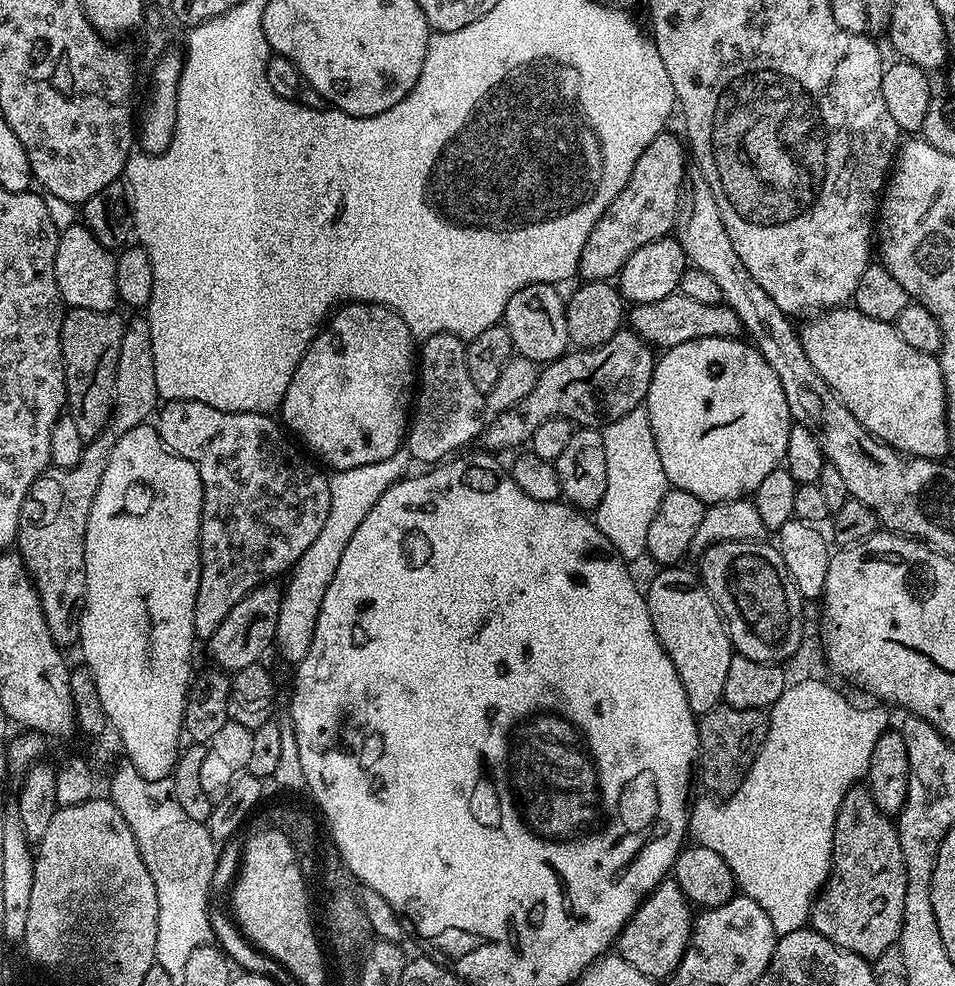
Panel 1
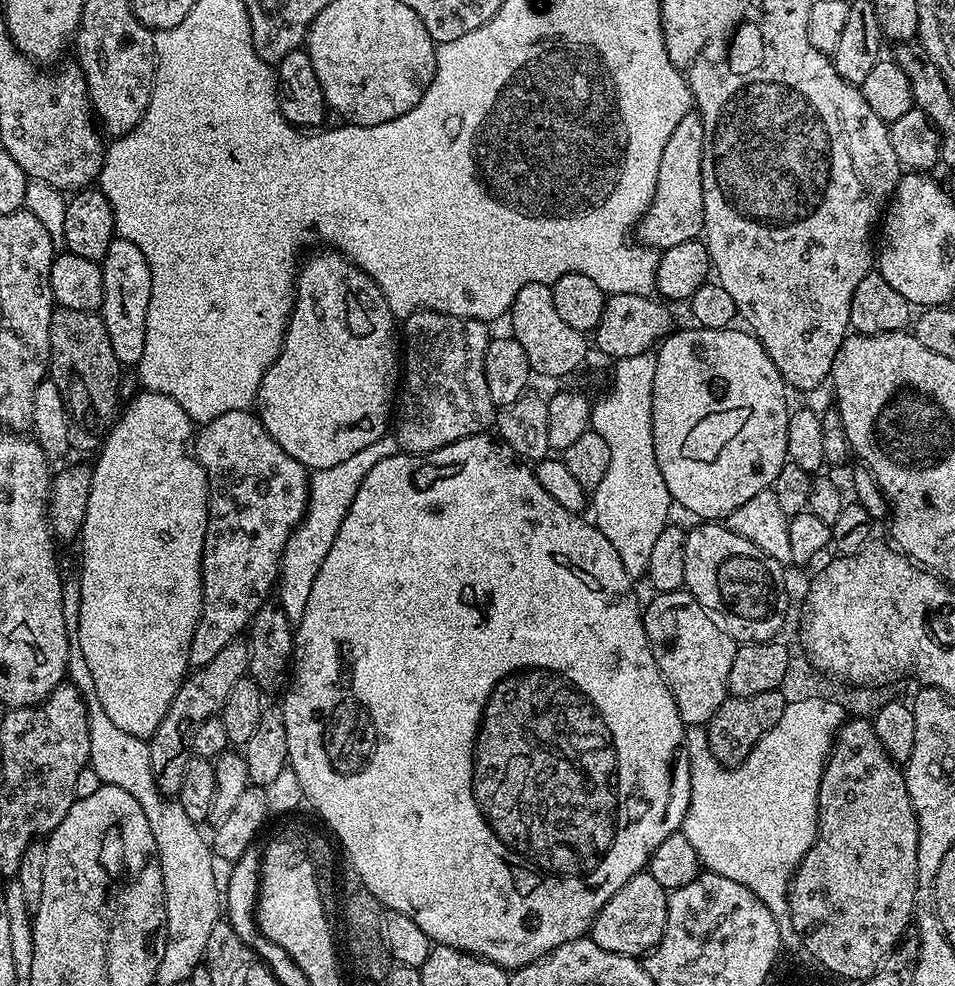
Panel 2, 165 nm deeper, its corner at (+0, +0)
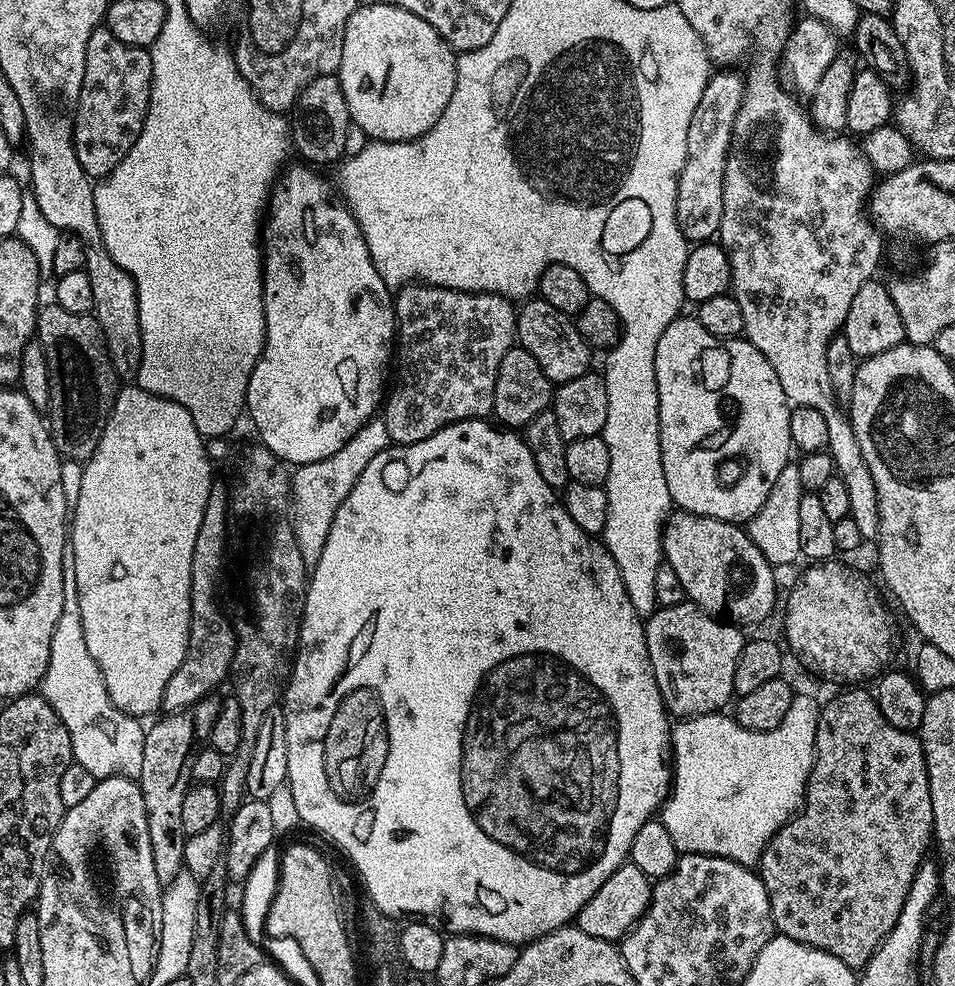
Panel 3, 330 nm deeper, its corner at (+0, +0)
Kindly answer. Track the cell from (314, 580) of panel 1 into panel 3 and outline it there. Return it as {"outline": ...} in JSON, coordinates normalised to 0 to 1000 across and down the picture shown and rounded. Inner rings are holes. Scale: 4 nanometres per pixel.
{"outline":[[[394,422],[380,430],[375,438],[362,448],[362,452],[358,452],[358,456],[354,456],[352,460],[346,460],[346,465],[315,471],[305,480],[308,519],[312,524],[309,528],[310,545],[312,546],[312,554],[316,558],[316,566],[321,572],[330,574],[333,566],[337,566],[337,554],[341,554],[341,542],[346,542],[346,529],[350,529],[350,521],[354,521],[354,513],[358,513],[358,509],[362,509],[362,501],[366,501],[366,497],[371,497],[371,489],[375,489],[379,477],[383,477],[383,473],[387,473],[387,468],[396,465],[396,460],[400,460],[400,456],[407,454],[408,449],[407,438],[404,436],[402,426]]]}

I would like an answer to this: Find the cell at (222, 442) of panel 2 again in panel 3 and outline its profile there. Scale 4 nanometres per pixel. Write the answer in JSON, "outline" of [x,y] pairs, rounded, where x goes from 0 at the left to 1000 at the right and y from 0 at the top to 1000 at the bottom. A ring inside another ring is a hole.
{"outline":[[[223,502],[216,513],[216,521],[212,533],[207,538],[207,550],[203,550],[203,562],[201,563],[201,630],[199,631],[199,643],[197,644],[197,658],[191,667],[191,675],[174,692],[170,718],[176,724],[188,724],[202,716],[209,714],[215,708],[223,705],[222,701],[230,693],[238,691],[243,675],[243,664],[247,658],[247,645],[243,640],[240,626],[230,622],[226,615],[226,591],[230,588],[230,575],[235,572],[235,519],[237,523],[236,506],[231,502]]]}

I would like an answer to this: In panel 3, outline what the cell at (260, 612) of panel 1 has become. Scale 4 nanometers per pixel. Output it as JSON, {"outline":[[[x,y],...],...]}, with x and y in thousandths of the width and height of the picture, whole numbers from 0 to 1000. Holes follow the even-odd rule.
{"outline":[[[216,708],[197,724],[176,724],[164,732],[160,738],[156,737],[151,743],[151,760],[149,761],[149,777],[145,784],[145,794],[149,801],[149,809],[153,817],[153,838],[157,838],[157,858],[161,866],[161,882],[165,885],[165,895],[169,899],[175,899],[187,890],[187,886],[194,883],[193,878],[193,853],[195,851],[191,842],[191,809],[196,805],[199,795],[195,790],[195,780],[199,775],[199,768],[202,766],[201,749],[205,742],[221,743],[222,733],[230,719],[225,709]]]}

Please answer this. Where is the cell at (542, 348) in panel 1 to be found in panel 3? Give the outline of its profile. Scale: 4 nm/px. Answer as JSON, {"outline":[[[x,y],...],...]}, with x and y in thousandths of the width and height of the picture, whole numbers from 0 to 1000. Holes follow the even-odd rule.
{"outline":[[[557,302],[550,308],[553,309],[543,313],[540,323],[540,344],[543,352],[559,359],[563,371],[568,371],[568,379],[572,379],[572,383],[577,385],[579,390],[585,391],[617,376],[618,351],[603,334],[602,328],[568,303]]]}

